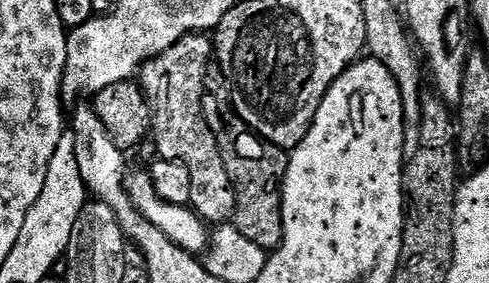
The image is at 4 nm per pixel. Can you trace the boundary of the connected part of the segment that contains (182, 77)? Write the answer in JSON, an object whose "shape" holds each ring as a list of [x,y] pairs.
{"shape":[[[206,33],[187,34],[177,44],[143,63],[137,78],[151,109],[150,137],[164,162],[183,162],[189,168],[191,197],[211,202],[223,194],[222,186],[231,186],[231,177],[223,163],[221,148],[203,111],[203,85],[207,83],[207,57],[213,54],[213,42]]]}

